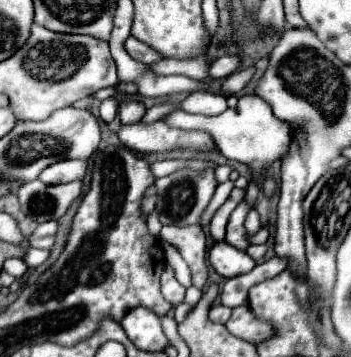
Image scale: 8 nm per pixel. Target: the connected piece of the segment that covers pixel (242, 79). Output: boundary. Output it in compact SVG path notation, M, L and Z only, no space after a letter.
M244 69L244 71L236 71L236 73L232 73L232 75L228 75L224 81L222 81L222 85L220 85L220 95L236 95L248 81L250 81L250 77L252 77L252 71L250 69Z

